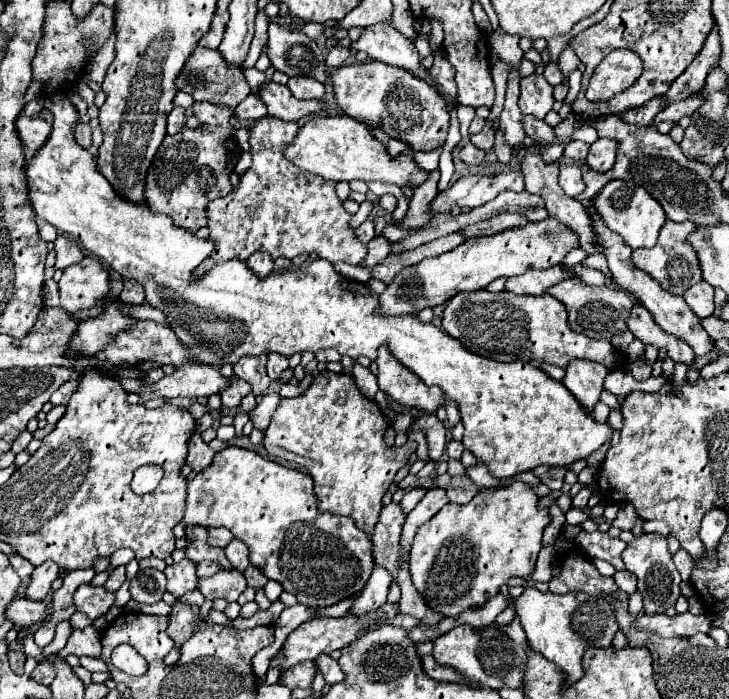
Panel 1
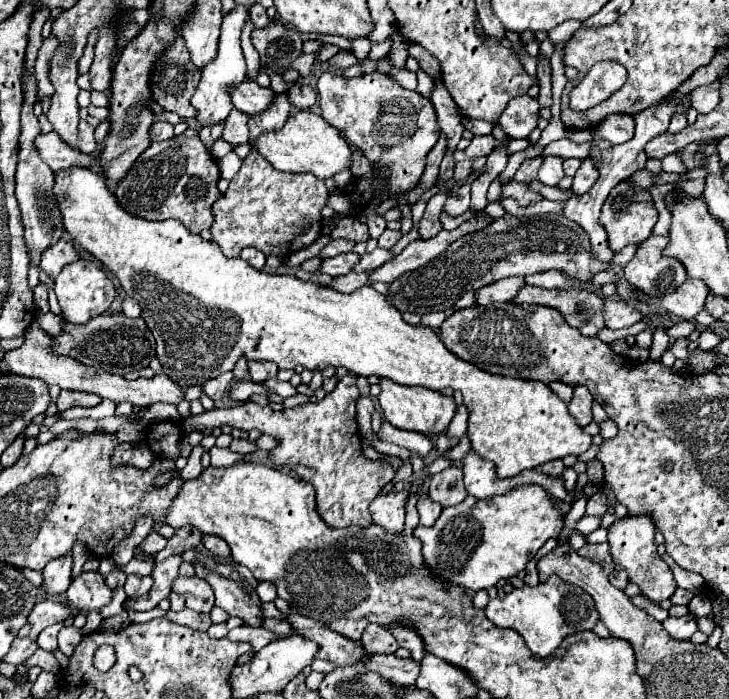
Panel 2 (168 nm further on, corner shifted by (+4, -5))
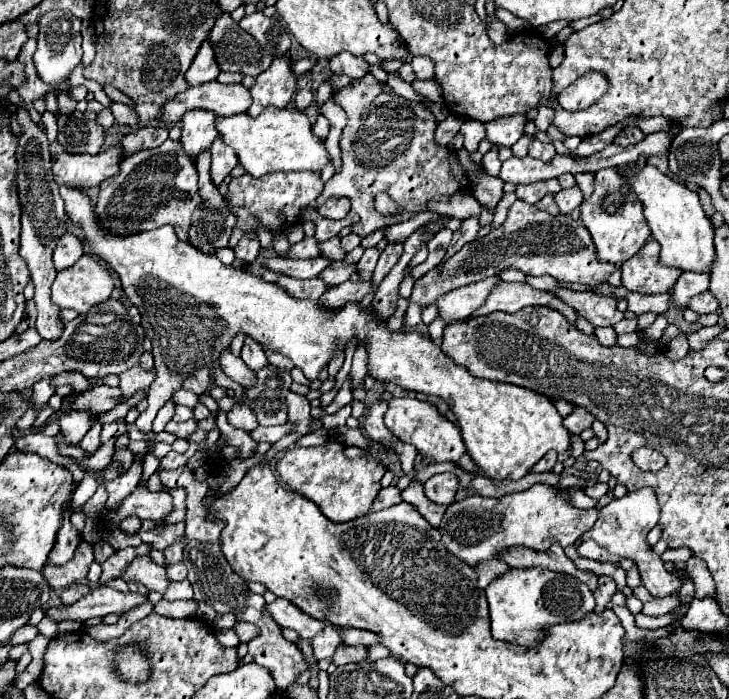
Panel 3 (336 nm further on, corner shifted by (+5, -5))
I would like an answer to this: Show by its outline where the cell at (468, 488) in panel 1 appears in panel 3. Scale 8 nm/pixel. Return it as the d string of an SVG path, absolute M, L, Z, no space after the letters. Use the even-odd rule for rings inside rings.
M442 473L434 475L424 483L424 493L430 501L440 505L450 505L456 499L458 491L458 479L454 473Z

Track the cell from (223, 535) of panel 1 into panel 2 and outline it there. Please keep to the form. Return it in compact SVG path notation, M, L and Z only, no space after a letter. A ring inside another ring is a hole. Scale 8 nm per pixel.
M181 527L169 539L163 551L159 551L159 559L167 559L169 555L181 555L185 549L193 549L201 543L201 531L195 527Z

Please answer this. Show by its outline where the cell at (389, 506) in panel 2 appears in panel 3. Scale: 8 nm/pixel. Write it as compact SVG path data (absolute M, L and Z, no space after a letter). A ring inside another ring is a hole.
M390 485L386 489L380 489L380 493L376 495L374 503L372 503L372 511L382 511L388 507L394 507L398 503L402 503L402 491L396 485Z

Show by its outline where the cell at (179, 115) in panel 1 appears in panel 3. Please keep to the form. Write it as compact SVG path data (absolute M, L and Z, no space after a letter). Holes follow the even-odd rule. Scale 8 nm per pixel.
M140 127L134 133L126 135L122 145L124 145L124 153L136 153L142 149L152 149L162 145L168 139L168 129L166 127Z

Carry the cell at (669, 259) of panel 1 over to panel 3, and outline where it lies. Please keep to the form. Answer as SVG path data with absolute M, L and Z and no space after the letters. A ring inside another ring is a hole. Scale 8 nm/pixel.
M648 241L636 255L622 263L622 285L628 291L664 293L674 287L678 277L668 277L666 269L658 263L658 241Z

